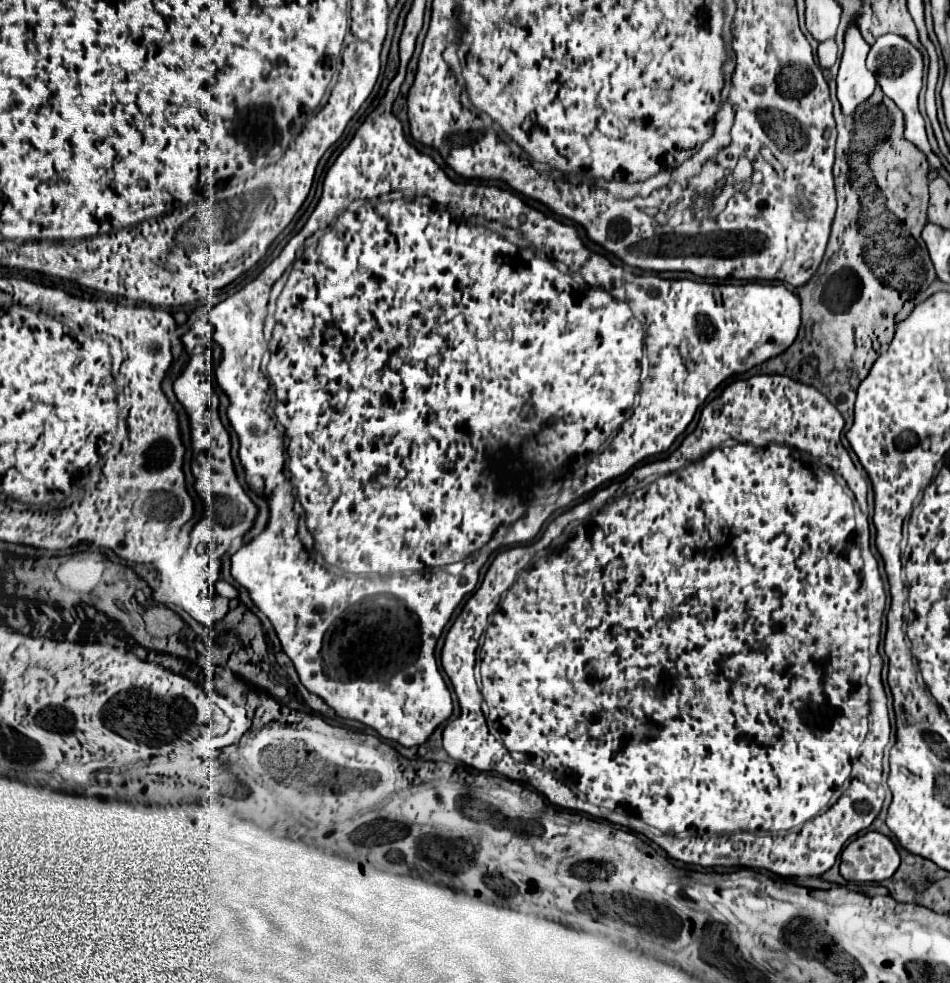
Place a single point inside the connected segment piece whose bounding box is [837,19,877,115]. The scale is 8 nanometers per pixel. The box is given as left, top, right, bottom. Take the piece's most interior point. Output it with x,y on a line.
855,84

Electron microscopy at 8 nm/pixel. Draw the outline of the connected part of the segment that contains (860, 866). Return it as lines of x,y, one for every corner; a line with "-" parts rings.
869,831
853,839
841,853
841,875
847,881
885,881
901,859
893,841
877,831

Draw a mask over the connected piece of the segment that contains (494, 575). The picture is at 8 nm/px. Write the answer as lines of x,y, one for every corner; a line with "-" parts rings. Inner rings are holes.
755,375
751,379
739,379
733,381
731,385
725,387
725,391
713,399
699,417
699,425
695,427
695,431
691,435
687,435
681,443
681,447
677,451
673,451
669,455
669,459
663,461
655,461
649,465
643,465
639,469
633,471
631,477
627,477
627,481
623,483
613,483
611,487
597,491
591,499
587,499
585,503
575,505
573,509
565,511
563,515
559,515
552,520
546,527
541,538
532,544
516,546
503,553
499,553
491,567
485,573
485,579
481,583
481,587
475,591
475,595
465,603
463,611
459,613
459,617
455,619
455,623
451,625
451,631
445,637
445,645
441,651
441,665
445,669
445,673
451,679
451,685
455,689
455,695
459,699
461,705
461,715
457,721
447,723
445,731
443,731
443,749
447,751
447,755
451,759
455,759
462,764
469,766
469,768
477,769
477,771
495,771
501,773
513,781
525,781
529,785
533,785
539,793
541,793
547,801
555,807
580,812
592,818
611,821
617,825
623,825
623,828
633,831
637,834
645,835
647,839
651,839
653,843
657,843
661,849
667,851
667,855
671,859
683,861
683,863
691,863
691,865
701,865
701,867
749,867
749,869
767,869
771,873
783,875
783,877
791,877
791,875
803,875
803,877
819,877
825,871
829,871
843,847
843,843
857,835
859,831
867,829
873,819
879,815
885,799
885,789
882,785
882,759
884,750
890,741
891,726
887,708
887,696
884,691
884,685
881,679
881,670
883,667
883,660
878,652
878,645
881,641
881,624
883,611
886,605
886,593
884,584
882,582
878,562
875,558
870,546
870,531
869,531
869,512
867,503
868,483
860,471
855,469
849,453
845,451
845,447
841,445
841,431
845,427
845,421
841,417
841,413
829,403
829,399
825,399
825,395
821,395
815,387
811,385
801,385
791,381
789,377
783,375
-
507,591
501,609
497,609
501,595
-
485,635
485,643
483,647
478,647
477,641
479,637
-
476,651
480,657
480,673
481,685
480,689
476,683
474,676
474,667
476,663
-
485,701
489,708
487,721
495,721
497,723
497,731
501,735
501,741
497,741
489,731
487,731
487,723
481,711
481,704
-
849,781
847,789
839,795
839,799
829,807
829,801
835,793
835,789
841,789
843,783

